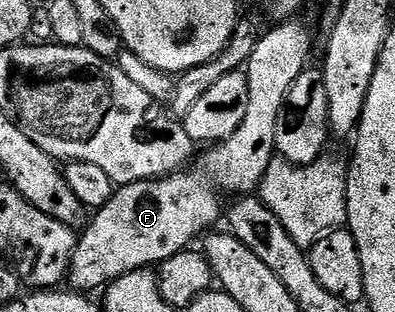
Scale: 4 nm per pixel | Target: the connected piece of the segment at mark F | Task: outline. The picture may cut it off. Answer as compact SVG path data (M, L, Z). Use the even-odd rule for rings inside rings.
M298 21L279 22L277 24L279 27L272 28L270 32L267 30L259 38L256 49L252 49L252 57L244 68L250 86L248 113L244 113L244 121L240 121L240 129L236 129L232 137L203 150L206 152L203 155L201 152L193 165L172 175L164 175L160 179L151 179L145 183L127 183L119 186L111 199L93 212L94 220L87 225L86 232L83 230L79 234L78 244L70 258L68 283L73 290L79 293L94 293L90 291L96 290L97 287L105 288L128 273L161 265L168 257L187 250L193 244L190 242L198 234L201 236L209 232L213 228L210 226L217 219L219 222L223 218L224 203L218 200L218 195L246 197L259 190L265 170L276 158L274 150L276 117L280 117L280 109L288 97L288 89L292 89L296 77L300 77L300 73L307 70L309 63L306 62L310 59L310 46L314 43L309 29L302 23L294 22Z

